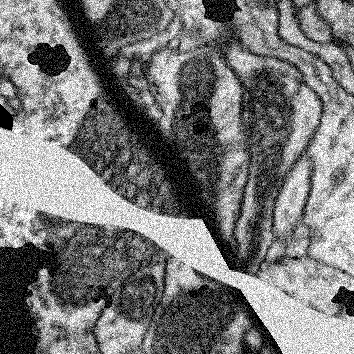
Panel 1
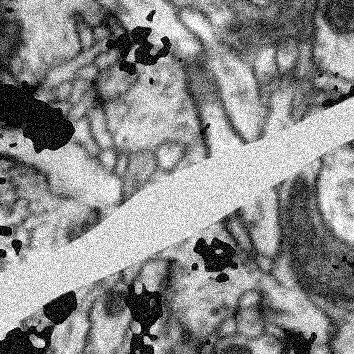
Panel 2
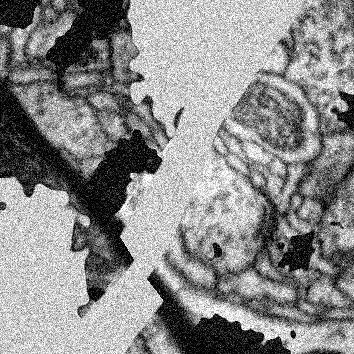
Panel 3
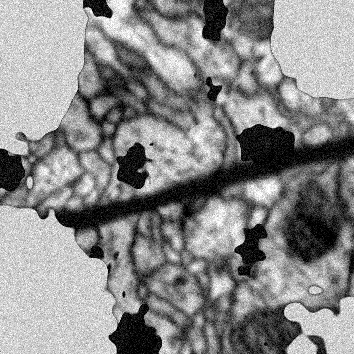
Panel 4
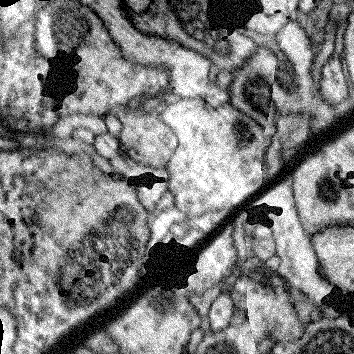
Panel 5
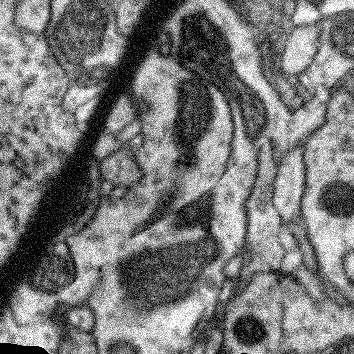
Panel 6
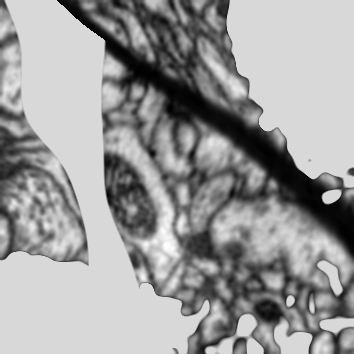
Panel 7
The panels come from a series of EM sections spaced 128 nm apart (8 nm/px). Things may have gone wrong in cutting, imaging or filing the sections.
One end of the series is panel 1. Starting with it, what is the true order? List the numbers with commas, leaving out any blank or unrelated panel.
1, 6, 5, 2, 7, 3, 4

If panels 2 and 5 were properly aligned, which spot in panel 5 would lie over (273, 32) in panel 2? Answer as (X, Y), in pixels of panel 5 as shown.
(310, 53)

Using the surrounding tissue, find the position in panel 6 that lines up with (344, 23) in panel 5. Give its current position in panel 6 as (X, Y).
(299, 30)

